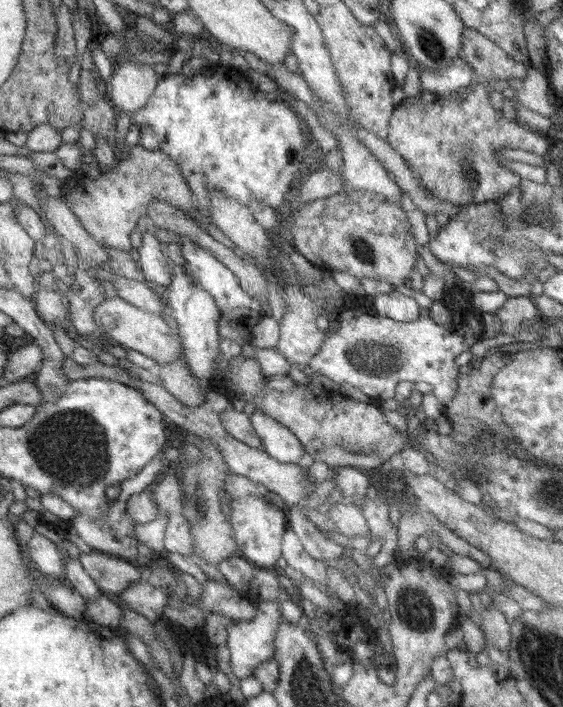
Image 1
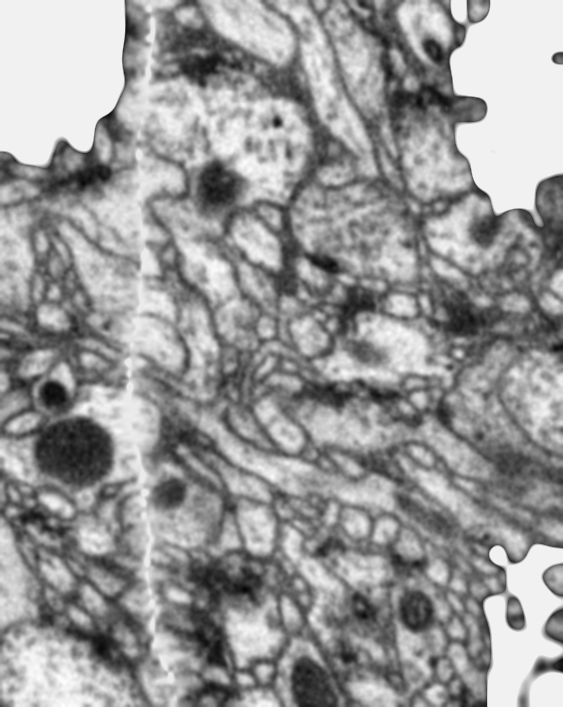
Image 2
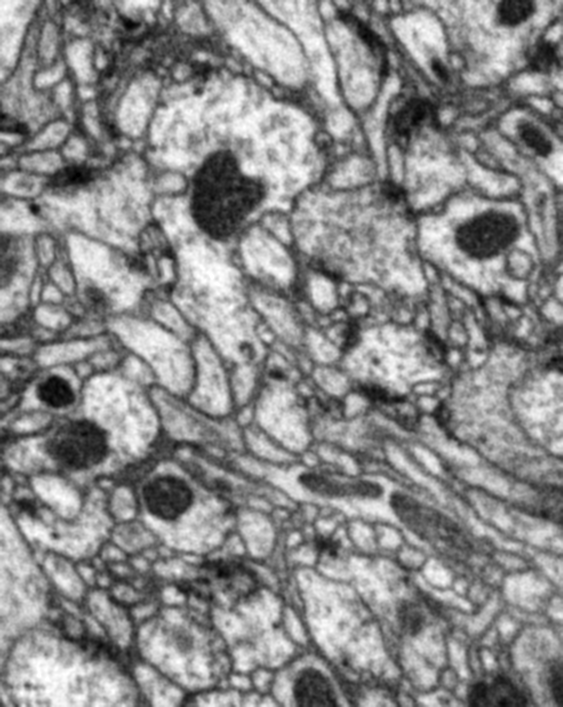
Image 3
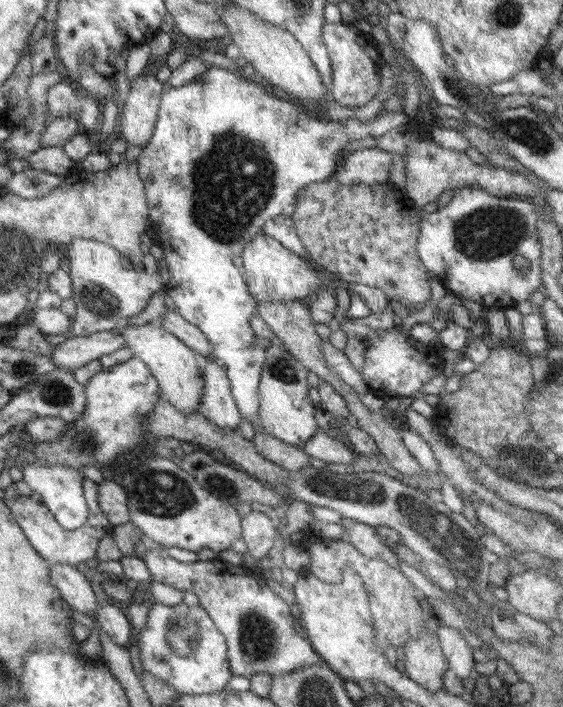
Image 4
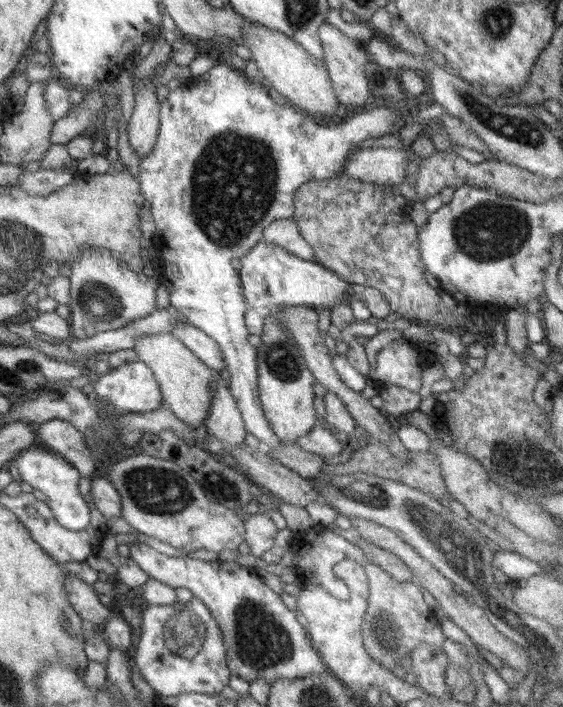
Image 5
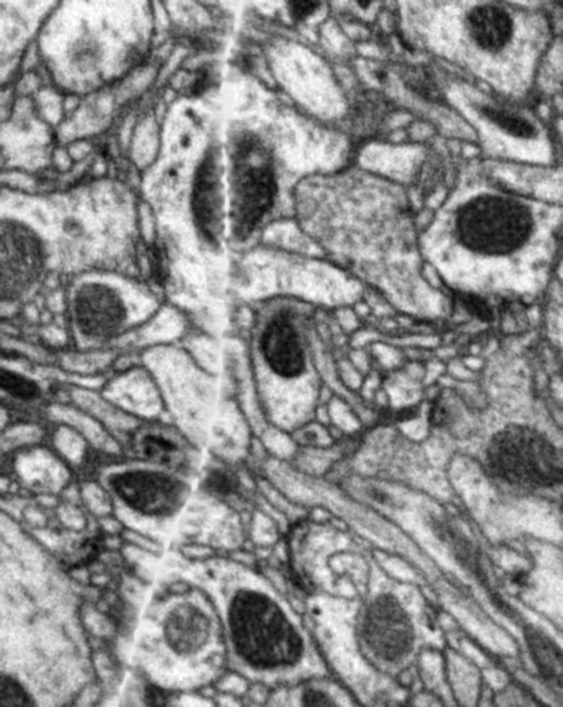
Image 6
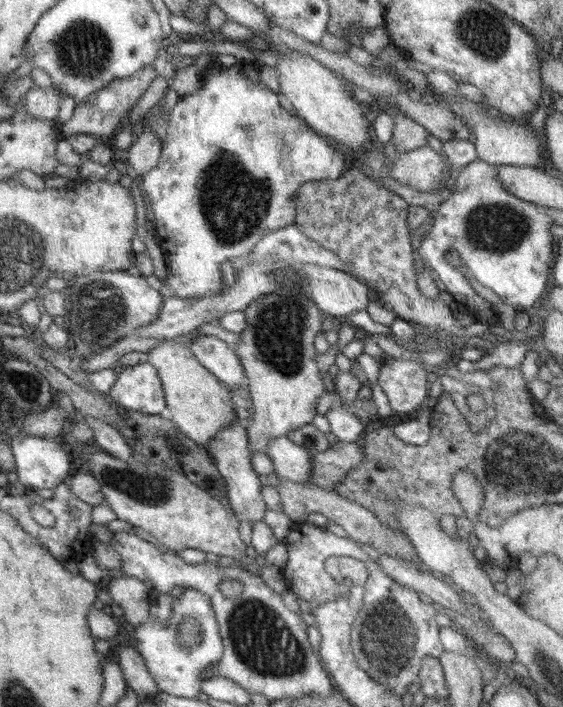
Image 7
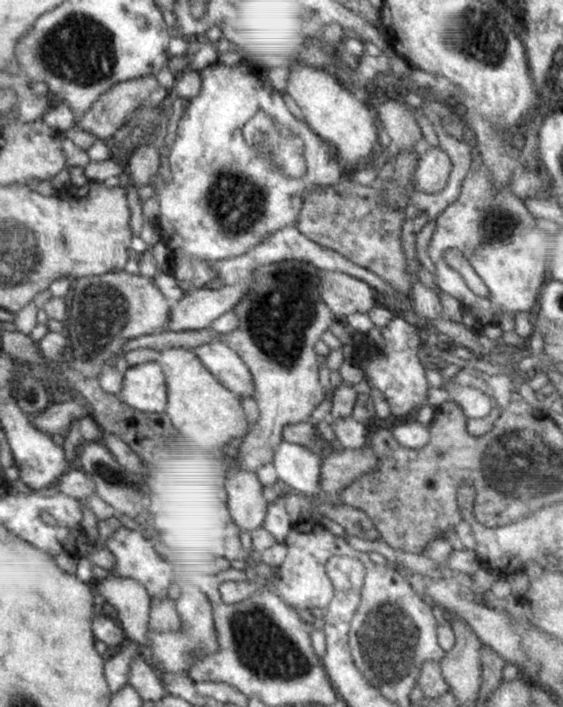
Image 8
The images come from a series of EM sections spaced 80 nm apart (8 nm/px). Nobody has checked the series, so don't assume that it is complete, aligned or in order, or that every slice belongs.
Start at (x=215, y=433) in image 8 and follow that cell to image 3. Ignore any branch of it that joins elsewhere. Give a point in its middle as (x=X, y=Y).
(x=171, y=359)

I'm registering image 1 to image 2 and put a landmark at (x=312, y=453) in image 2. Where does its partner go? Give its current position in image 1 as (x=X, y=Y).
(x=312, y=458)

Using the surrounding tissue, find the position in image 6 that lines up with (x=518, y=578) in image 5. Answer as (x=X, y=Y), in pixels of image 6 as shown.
(x=519, y=574)

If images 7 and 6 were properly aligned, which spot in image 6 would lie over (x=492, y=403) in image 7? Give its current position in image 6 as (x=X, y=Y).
(x=493, y=399)

